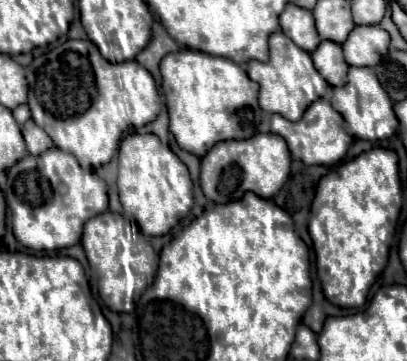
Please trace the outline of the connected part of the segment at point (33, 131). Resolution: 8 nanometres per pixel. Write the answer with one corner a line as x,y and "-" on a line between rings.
28,120
28,122
22,126
22,136
24,136
24,140
26,140
28,152
34,154
34,156
54,146
54,142
50,140
50,136
48,136
40,126
36,126
34,120

